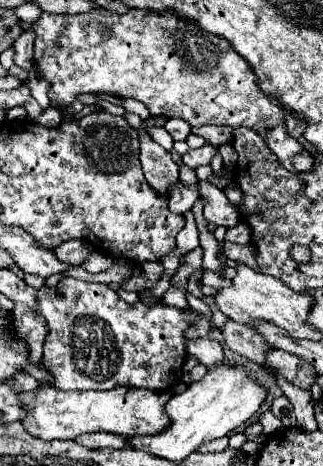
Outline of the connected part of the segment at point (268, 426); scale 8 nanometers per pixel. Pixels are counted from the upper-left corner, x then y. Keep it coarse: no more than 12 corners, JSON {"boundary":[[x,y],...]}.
{"boundary":[[271,410],[263,412],[259,422],[263,434],[273,434],[283,428],[281,420]]}

